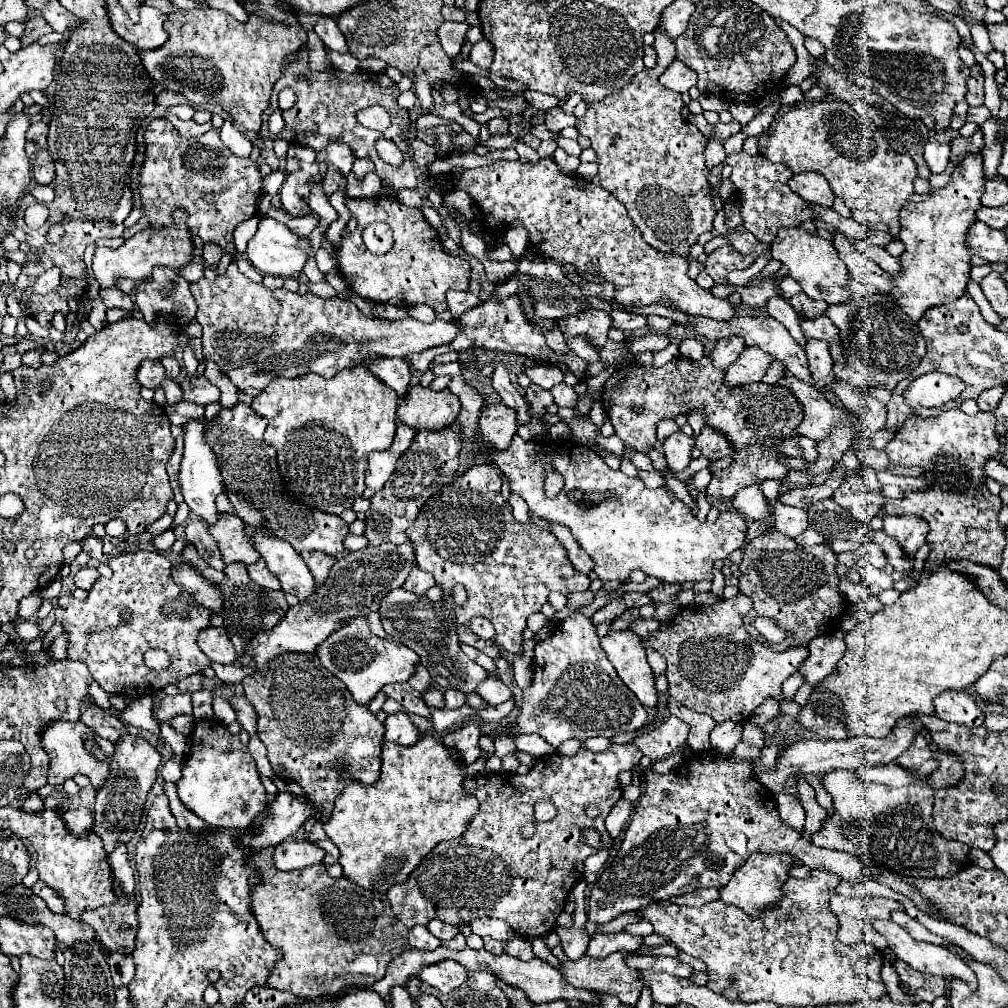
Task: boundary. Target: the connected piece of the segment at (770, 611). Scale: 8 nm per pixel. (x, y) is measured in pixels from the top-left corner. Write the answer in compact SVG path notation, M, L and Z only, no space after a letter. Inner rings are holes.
M767 526L767 530L755 536L743 550L745 554L739 564L739 592L753 600L751 616L773 618L777 626L789 634L781 644L770 644L769 647L783 651L791 644L809 644L811 638L825 634L827 630L839 630L841 616L845 612L845 598L839 592L839 578L835 576L837 558L829 544L801 548L787 534Z

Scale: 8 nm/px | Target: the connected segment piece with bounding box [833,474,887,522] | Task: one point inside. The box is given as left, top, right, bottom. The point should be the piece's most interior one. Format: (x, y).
(854, 495)

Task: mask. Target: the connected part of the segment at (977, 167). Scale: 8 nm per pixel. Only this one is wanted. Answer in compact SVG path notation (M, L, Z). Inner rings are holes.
M967 154L963 164L955 168L947 188L931 194L919 204L905 204L901 208L899 240L905 244L905 252L899 256L901 272L891 276L893 292L889 298L893 298L913 322L917 322L925 310L955 302L967 292L971 252L965 246L965 234L975 222L975 210L981 206L983 186L985 172L981 154Z

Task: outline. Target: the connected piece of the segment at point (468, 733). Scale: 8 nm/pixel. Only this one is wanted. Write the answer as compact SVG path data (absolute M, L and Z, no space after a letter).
M467 722L463 728L457 728L449 734L445 734L441 738L441 742L459 754L459 760L463 766L473 764L479 756L481 756L481 748L479 748L479 722Z

